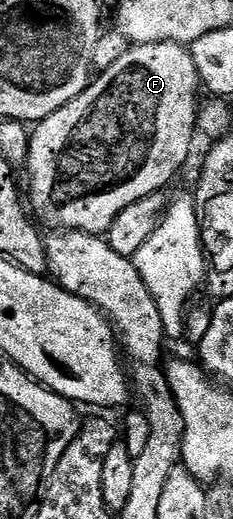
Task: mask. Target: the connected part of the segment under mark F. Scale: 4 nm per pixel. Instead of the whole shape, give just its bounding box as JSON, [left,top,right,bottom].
[25,43,201,236]

